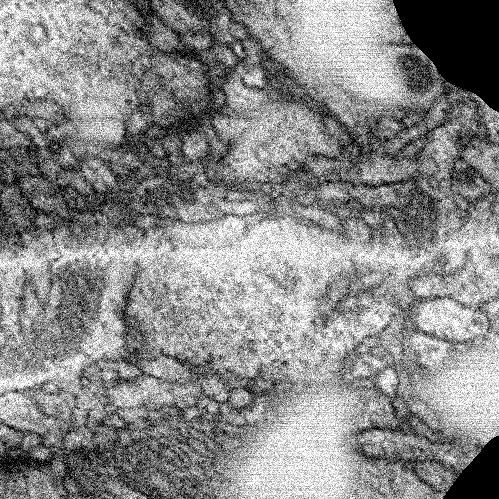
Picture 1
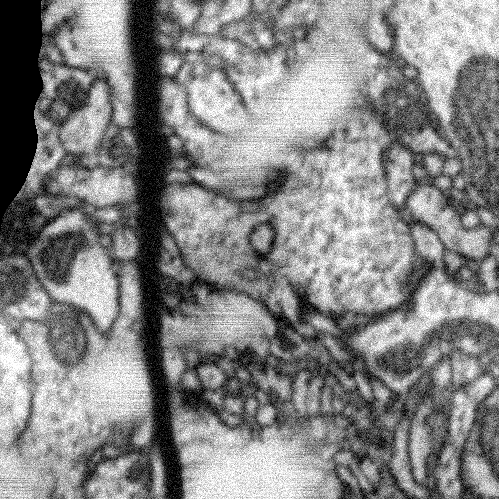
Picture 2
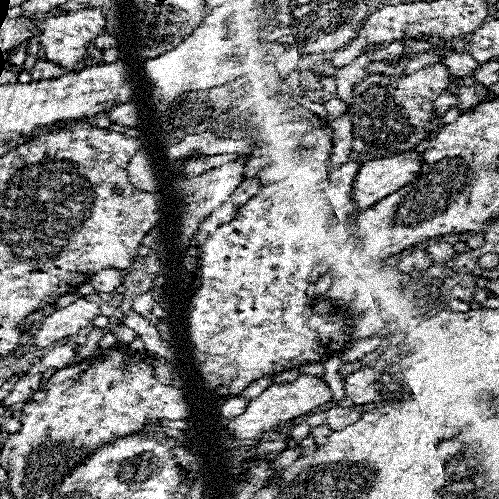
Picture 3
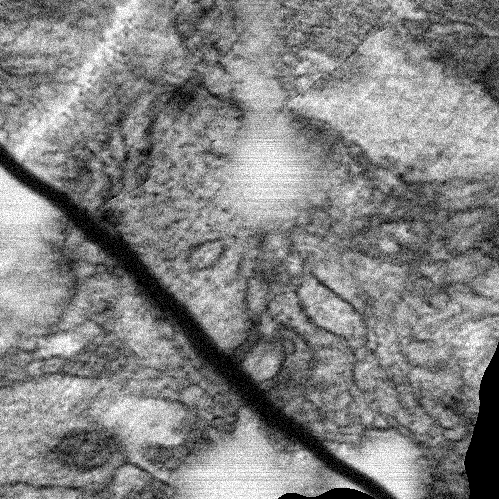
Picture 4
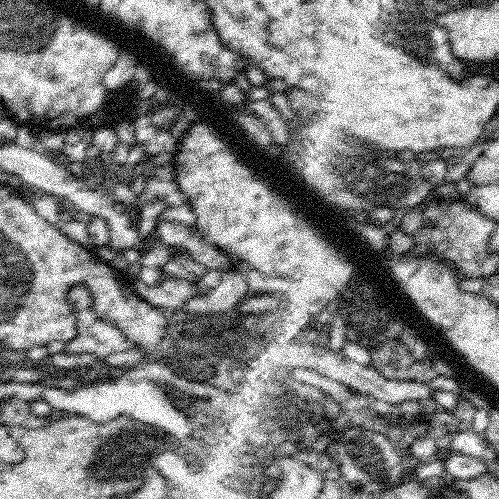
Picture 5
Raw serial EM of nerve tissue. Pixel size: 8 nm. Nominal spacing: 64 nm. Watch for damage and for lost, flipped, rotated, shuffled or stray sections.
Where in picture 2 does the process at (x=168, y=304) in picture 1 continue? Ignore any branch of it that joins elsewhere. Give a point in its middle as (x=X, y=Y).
(x=343, y=246)

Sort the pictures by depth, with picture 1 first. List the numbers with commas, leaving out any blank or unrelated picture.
1, 2, 4, 3, 5

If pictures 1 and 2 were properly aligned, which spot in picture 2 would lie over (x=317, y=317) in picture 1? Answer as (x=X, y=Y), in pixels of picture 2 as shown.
(x=272, y=190)

